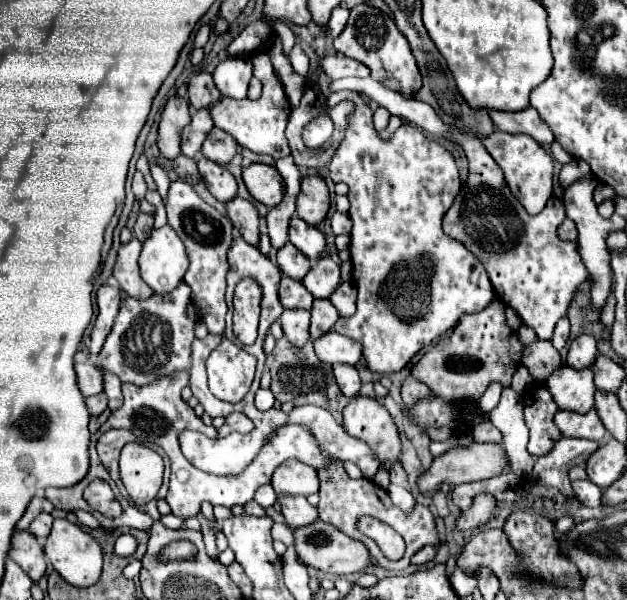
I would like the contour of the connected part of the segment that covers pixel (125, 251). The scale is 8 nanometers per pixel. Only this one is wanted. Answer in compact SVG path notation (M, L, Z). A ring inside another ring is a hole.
M135 237L127 245L121 245L113 267L113 277L129 297L147 299L153 295L153 289L139 275L139 265L137 265L139 253L141 253L141 241Z

